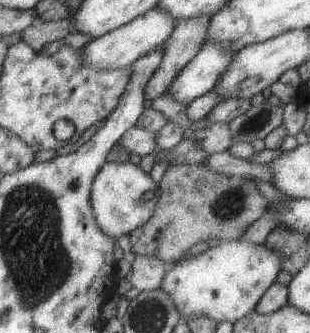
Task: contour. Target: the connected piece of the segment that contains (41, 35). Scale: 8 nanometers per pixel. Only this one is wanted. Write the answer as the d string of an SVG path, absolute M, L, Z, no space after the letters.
M37 17L31 22L31 26L21 32L21 41L27 42L31 48L41 50L50 42L61 41L67 34L73 34L73 21L63 19L58 21L43 22Z

